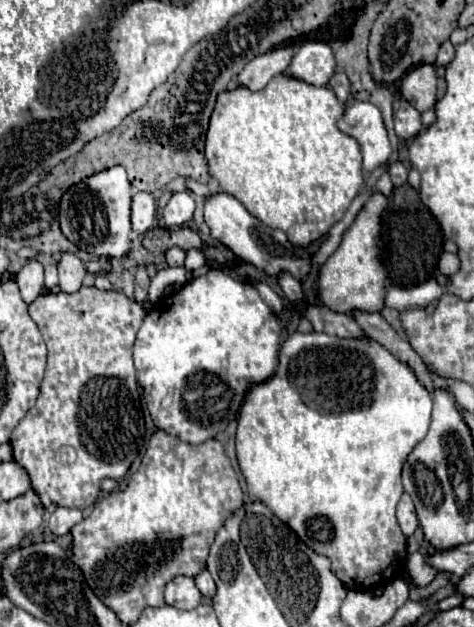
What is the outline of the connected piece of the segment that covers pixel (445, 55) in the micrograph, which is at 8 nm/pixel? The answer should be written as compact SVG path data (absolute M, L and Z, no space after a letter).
M446 40L442 46L440 46L440 52L438 52L438 60L436 60L436 66L446 66L450 64L454 58L454 46L450 40Z

